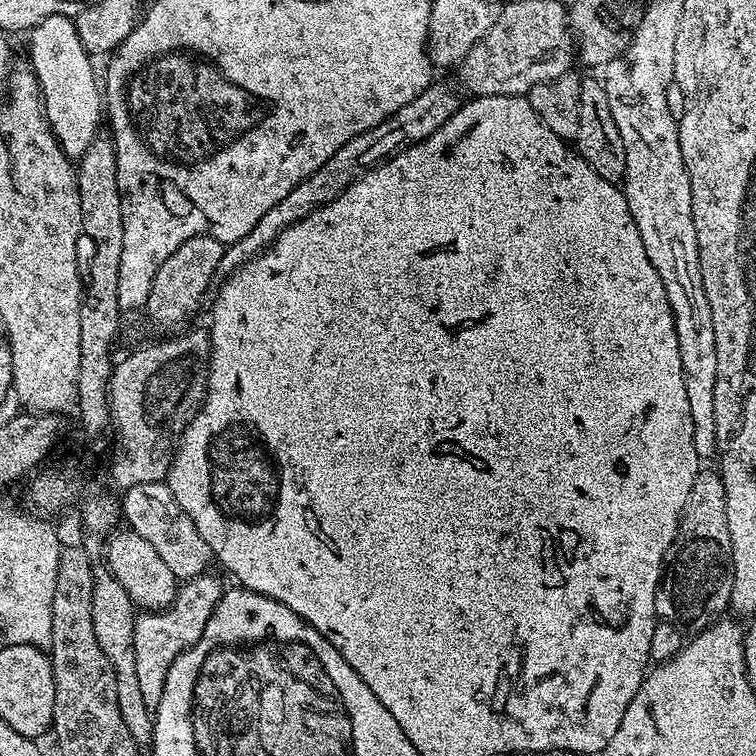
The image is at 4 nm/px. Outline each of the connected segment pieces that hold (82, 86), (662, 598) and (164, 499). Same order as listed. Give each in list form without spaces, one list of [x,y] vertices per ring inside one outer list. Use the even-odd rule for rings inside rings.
[[[51,16],[40,20],[27,33],[28,56],[32,59],[30,71],[40,83],[40,99],[44,101],[44,117],[48,120],[48,129],[56,136],[60,149],[69,158],[79,158],[92,141],[97,139],[102,122],[102,88],[98,83],[98,72],[92,69],[93,57],[82,46],[76,33],[76,21],[70,16]]]
[[[701,470],[694,478],[690,498],[686,498],[686,506],[680,514],[680,528],[674,542],[668,547],[668,553],[664,555],[664,563],[666,567],[660,578],[660,586],[656,589],[656,614],[663,623],[673,624],[684,634],[699,634],[717,623],[724,611],[729,611],[734,574],[730,530],[726,527],[726,494],[719,471]]]
[[[146,482],[133,488],[123,489],[122,516],[127,527],[133,532],[142,534],[142,538],[146,538],[146,542],[150,542],[154,550],[158,550],[162,562],[170,566],[177,581],[193,580],[195,576],[200,576],[209,569],[208,563],[213,563],[214,557],[210,546],[202,542],[202,534],[198,532],[198,526],[194,526],[190,514],[186,514],[182,506],[178,506],[167,483]]]

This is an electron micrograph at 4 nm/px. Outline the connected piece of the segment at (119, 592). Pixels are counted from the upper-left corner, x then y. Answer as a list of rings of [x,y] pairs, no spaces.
[[[97,567],[92,581],[94,594],[90,598],[90,618],[94,618],[94,638],[98,638],[102,654],[106,654],[106,658],[110,658],[110,666],[114,666],[114,682],[118,690],[118,710],[122,710],[122,722],[126,722],[126,730],[130,730],[136,744],[151,745],[154,716],[142,699],[142,689],[138,687],[138,674],[134,667],[134,622],[138,609],[130,594],[118,586],[107,567]]]

